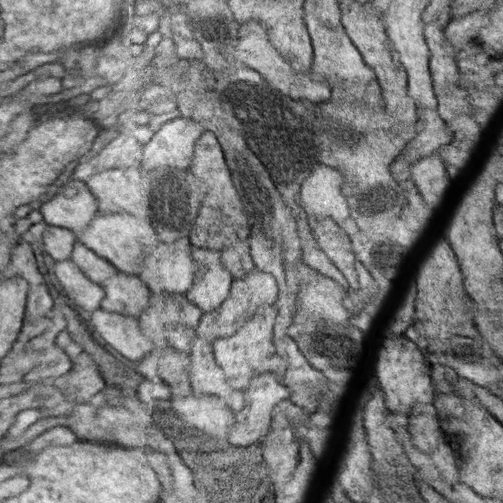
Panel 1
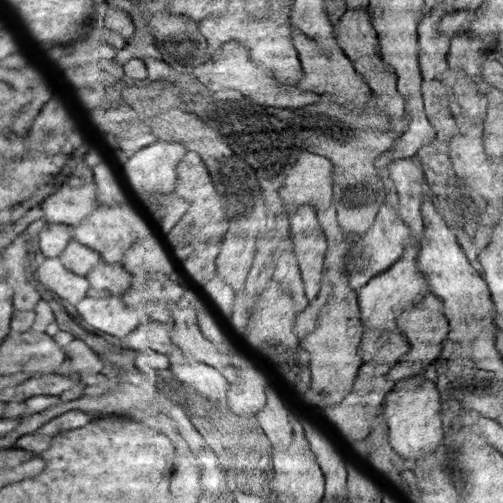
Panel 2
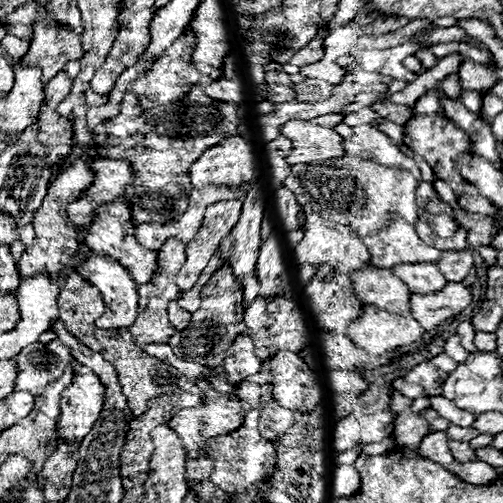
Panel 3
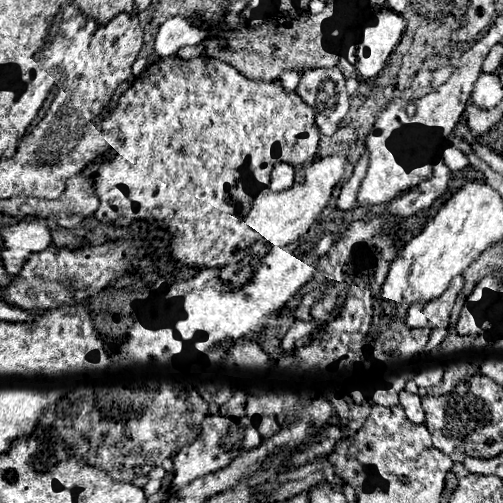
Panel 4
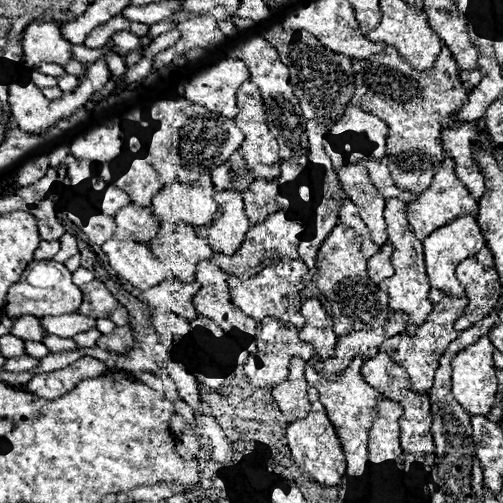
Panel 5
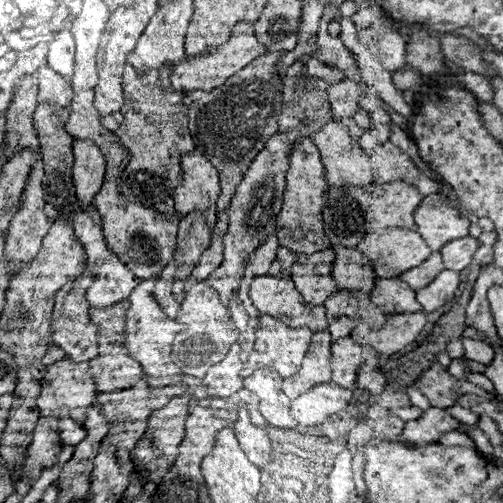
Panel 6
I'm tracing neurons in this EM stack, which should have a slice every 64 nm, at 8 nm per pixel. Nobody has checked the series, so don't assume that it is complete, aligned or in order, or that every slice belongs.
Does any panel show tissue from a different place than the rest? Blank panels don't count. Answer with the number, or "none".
4

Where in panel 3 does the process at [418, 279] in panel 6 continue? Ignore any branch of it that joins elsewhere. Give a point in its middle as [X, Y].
[424, 279]

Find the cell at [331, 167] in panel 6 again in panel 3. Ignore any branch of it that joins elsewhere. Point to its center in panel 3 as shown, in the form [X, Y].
[318, 143]

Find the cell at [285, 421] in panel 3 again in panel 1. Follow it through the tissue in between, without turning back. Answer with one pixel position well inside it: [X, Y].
[281, 452]

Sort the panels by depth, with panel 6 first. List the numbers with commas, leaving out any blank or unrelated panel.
6, 1, 2, 5, 3

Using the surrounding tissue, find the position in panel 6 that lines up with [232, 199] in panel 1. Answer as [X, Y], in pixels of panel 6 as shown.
[287, 202]

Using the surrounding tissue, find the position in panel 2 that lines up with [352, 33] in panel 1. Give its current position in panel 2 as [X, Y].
[344, 42]

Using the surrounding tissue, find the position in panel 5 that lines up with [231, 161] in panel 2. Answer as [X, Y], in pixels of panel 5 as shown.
[288, 105]

